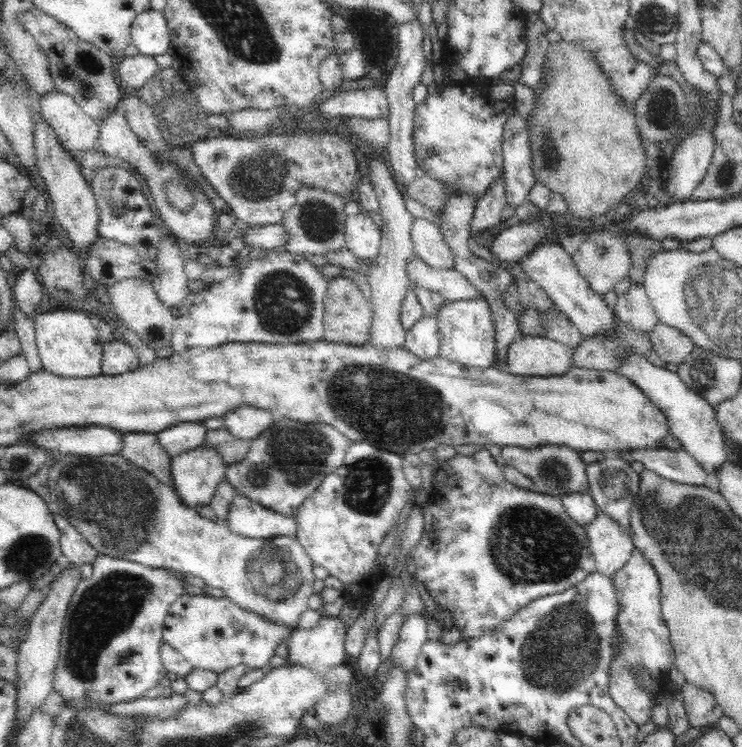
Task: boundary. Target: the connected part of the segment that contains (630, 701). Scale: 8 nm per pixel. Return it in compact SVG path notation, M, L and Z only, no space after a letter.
M635 548L628 562L611 579L618 599L615 627L618 627L620 652L618 652L619 656L610 662L610 668L608 668L608 689L614 704L624 709L640 728L651 720L650 710L654 706L654 696L640 688L633 676L640 669L660 679L664 674L669 674L670 667L675 665L676 656L668 625L662 618L660 579L652 562L644 557L640 549Z

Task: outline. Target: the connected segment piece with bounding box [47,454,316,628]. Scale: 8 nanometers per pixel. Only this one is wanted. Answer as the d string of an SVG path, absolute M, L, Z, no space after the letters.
M121 454L104 455L96 458L90 456L73 456L64 455L61 456L62 460L56 460L50 462L51 468L49 469L50 476L48 477L48 486L50 486L50 502L48 502L49 509L53 513L58 513L64 517L64 519L70 521L78 532L82 534L82 537L92 545L95 550L100 554L106 554L106 556L131 560L147 567L163 568L178 570L182 572L188 572L192 576L198 576L202 578L204 584L212 586L214 588L220 588L225 594L225 598L230 599L232 603L238 604L240 608L246 612L257 614L274 624L281 624L282 626L289 626L289 628L297 628L298 621L302 612L308 610L308 600L313 596L314 589L312 588L314 581L316 580L312 572L313 560L308 556L305 548L299 543L299 541L290 536L274 536L270 539L254 539L246 536L240 536L234 534L228 530L226 524L220 524L214 522L209 518L203 517L199 510L186 506L179 496L173 491L173 489L167 484L162 483L150 472L144 471L142 468L130 463L126 458L123 458Z

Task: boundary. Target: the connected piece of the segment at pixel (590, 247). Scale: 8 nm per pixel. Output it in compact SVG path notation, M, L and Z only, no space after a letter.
M608 232L588 234L571 257L582 278L588 281L594 292L602 295L628 276L631 265L624 236Z

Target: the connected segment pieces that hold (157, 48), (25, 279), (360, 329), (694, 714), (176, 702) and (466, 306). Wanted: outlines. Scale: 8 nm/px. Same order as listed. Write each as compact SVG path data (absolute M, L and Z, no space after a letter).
M146 9L138 14L131 24L131 43L138 48L140 54L153 57L158 54L166 54L171 46L171 40L163 11Z
M35 268L21 270L12 280L13 300L17 307L34 318L38 304L46 290L43 288Z
M339 275L328 281L324 299L324 341L343 343L354 347L365 346L370 336L373 308L370 301L362 295L362 289L350 278Z
M686 682L682 686L682 695L689 726L692 729L701 730L704 727L714 726L724 715L714 695L704 688Z
M172 693L169 697L160 694L159 697L140 697L130 702L119 702L104 705L106 712L114 716L136 716L150 715L158 717L169 717L179 713L181 708L188 703L184 695Z
M482 293L473 299L449 301L438 310L439 356L466 367L496 368L495 329L491 310Z

